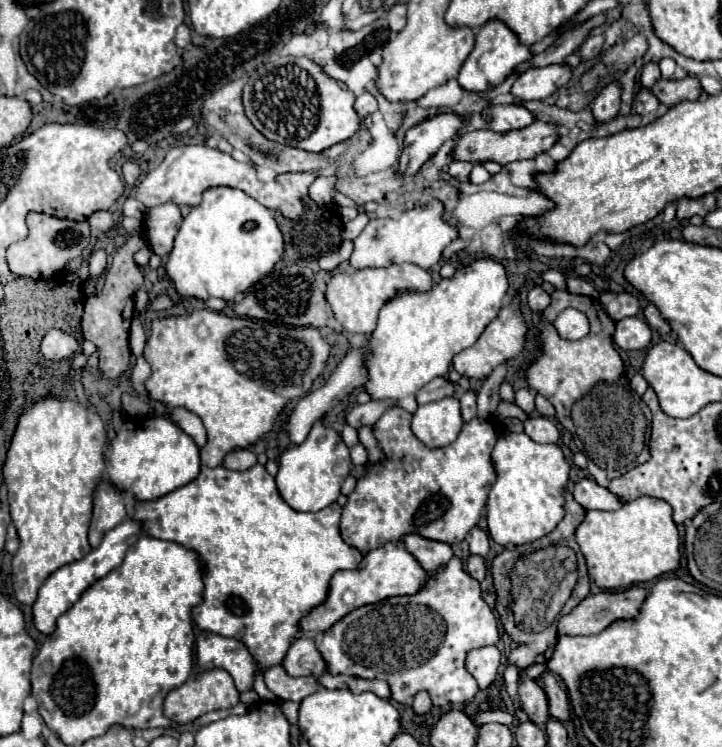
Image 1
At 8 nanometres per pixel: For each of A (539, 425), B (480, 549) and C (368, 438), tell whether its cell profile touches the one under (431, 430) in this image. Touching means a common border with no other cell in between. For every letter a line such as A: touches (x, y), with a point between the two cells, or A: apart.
A: apart
B: apart
C: apart

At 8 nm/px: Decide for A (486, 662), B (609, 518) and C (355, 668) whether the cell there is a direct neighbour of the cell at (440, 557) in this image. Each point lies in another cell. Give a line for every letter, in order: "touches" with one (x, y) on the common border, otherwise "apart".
A: apart
B: apart
C: touches (442, 567)

